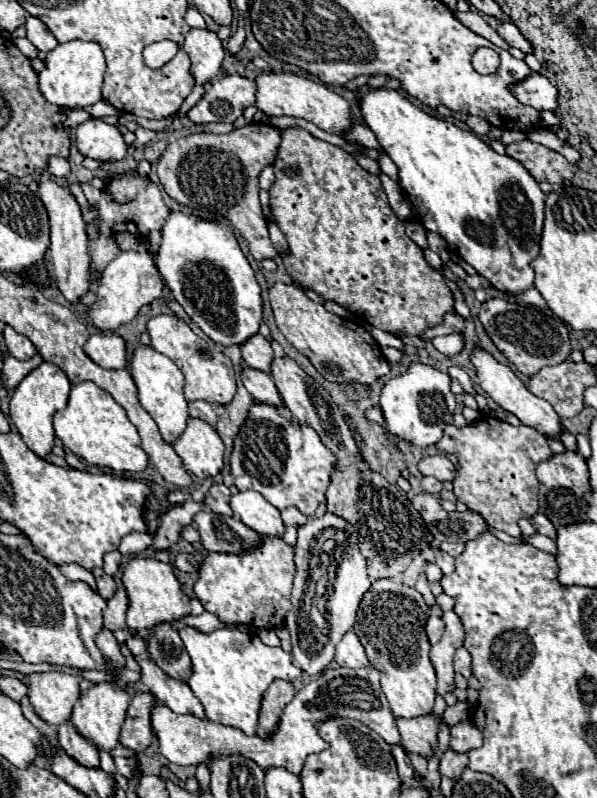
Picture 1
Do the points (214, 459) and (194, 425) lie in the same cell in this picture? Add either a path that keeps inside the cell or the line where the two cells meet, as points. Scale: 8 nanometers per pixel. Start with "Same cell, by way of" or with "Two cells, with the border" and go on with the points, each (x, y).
Same cell, by way of (206, 446)

